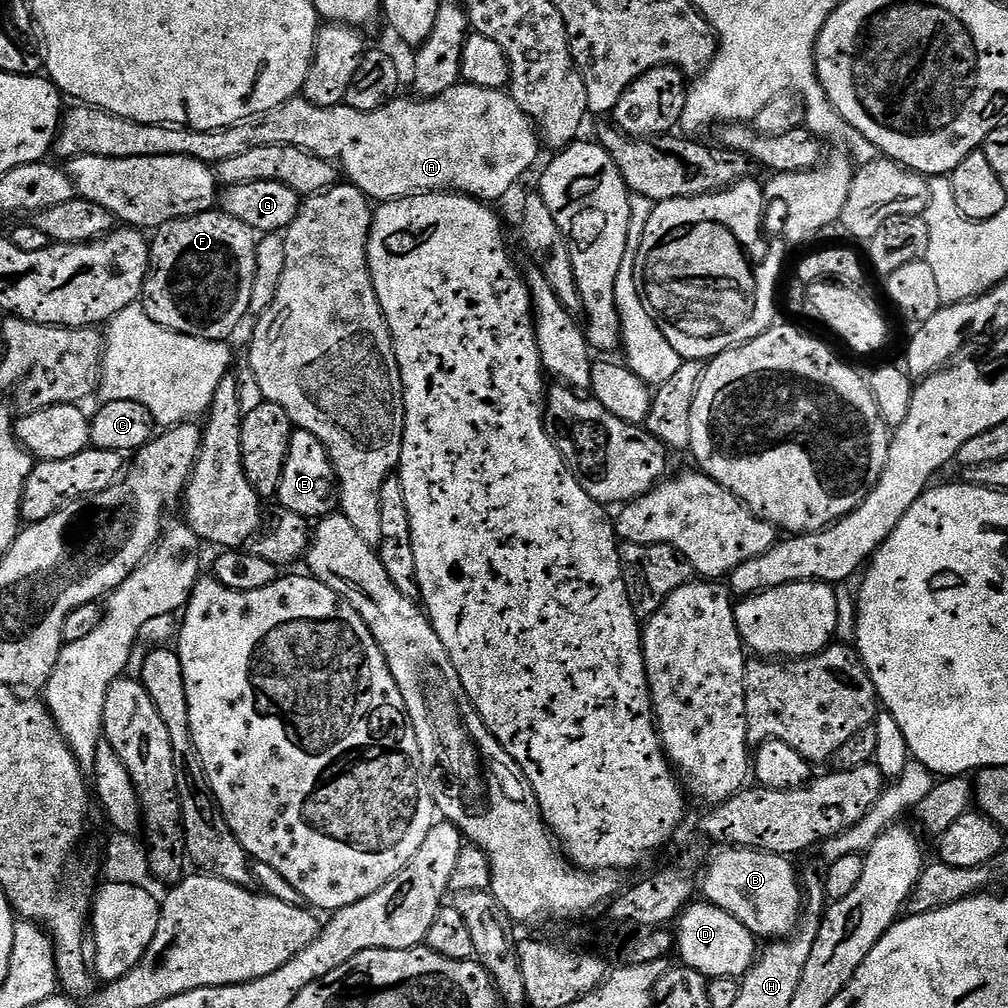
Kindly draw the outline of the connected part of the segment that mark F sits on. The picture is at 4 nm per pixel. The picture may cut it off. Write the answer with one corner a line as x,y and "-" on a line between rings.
213,210
211,212
199,212
186,218
178,218
174,222
166,222
166,226
155,229
154,235
150,240
148,250
148,273
144,279
144,291
142,293
142,307
144,313
154,321
158,326
169,328
170,331
177,334
186,334
194,338
206,338
207,340
227,341
228,335
235,330
240,324
243,316
249,315
248,307
250,306
250,286
254,284
254,270
256,269
256,241
258,234
246,222
238,222
230,214
223,210

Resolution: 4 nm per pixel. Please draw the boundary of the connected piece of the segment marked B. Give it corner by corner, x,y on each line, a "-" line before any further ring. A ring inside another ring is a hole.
731,846
721,847
712,856
712,861
707,861
703,869
704,884
702,880
702,896
709,904
715,908
721,908
726,914
738,918
746,930
750,930
752,935
763,938
771,942
781,938
787,938
796,931
802,915
802,880
796,876
796,868
791,859
769,852
759,852
757,848
733,848

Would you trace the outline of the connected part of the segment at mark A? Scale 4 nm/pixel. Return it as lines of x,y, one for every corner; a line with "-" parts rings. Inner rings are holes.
458,83
450,90
446,90
437,96
429,96
427,98
411,98
412,100
403,100
397,98
392,100
386,106
382,106
378,110
370,110
363,112
362,110
354,110
349,104
342,103
338,106
330,106
323,108
322,106
314,106
309,100
305,100
303,95
294,97
288,100
282,106
278,106
274,110
270,110
263,118
257,119
255,122
241,122
235,124
232,128
220,128
216,132
199,132
187,126
169,126
167,124
143,124
142,122
134,122
133,120
122,120
119,116
112,116
109,112
103,112
100,108
91,106
72,106
63,113
62,123
59,132
56,133
56,143
54,145
55,155
60,155
64,162
78,158
79,156
101,156
102,158
146,158
147,156
189,156
190,158
198,158
204,164
213,166
221,164
226,158
234,158
234,154
243,154
245,150
250,150
254,146
274,146
281,144
282,146
294,146
303,152
309,152
311,156
317,156
323,160
329,160
331,164
335,164
341,173
346,175
347,183
352,184
358,190
362,190
362,194
368,197
372,202
387,202
389,200
401,200
407,196
420,196
424,192
455,192
462,196
472,196
476,200
485,202
493,202
492,200
500,200
524,175
528,172
528,167
536,160
536,155
542,152
542,141
537,133
535,124
528,115
521,110
518,102
514,102
514,98
507,91
498,88
483,88
482,86
474,86
473,84

